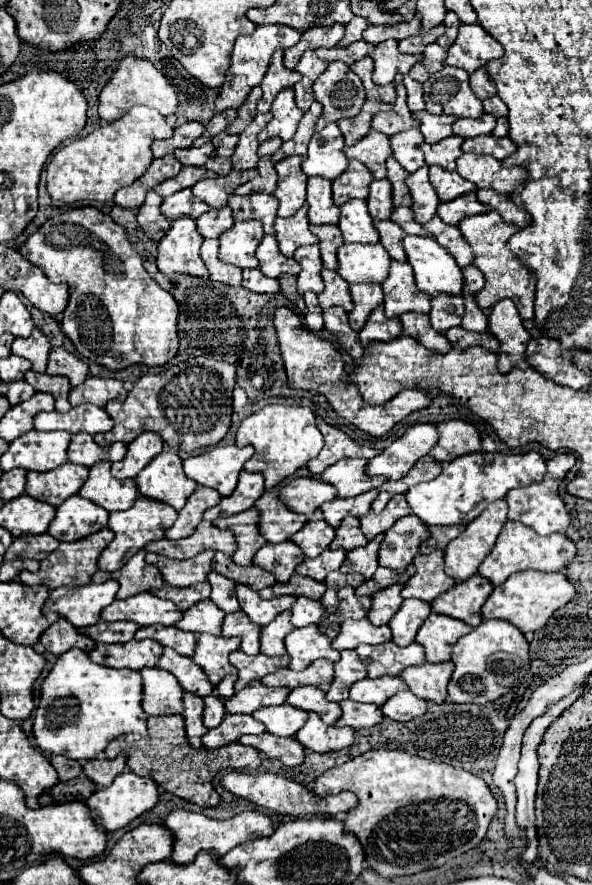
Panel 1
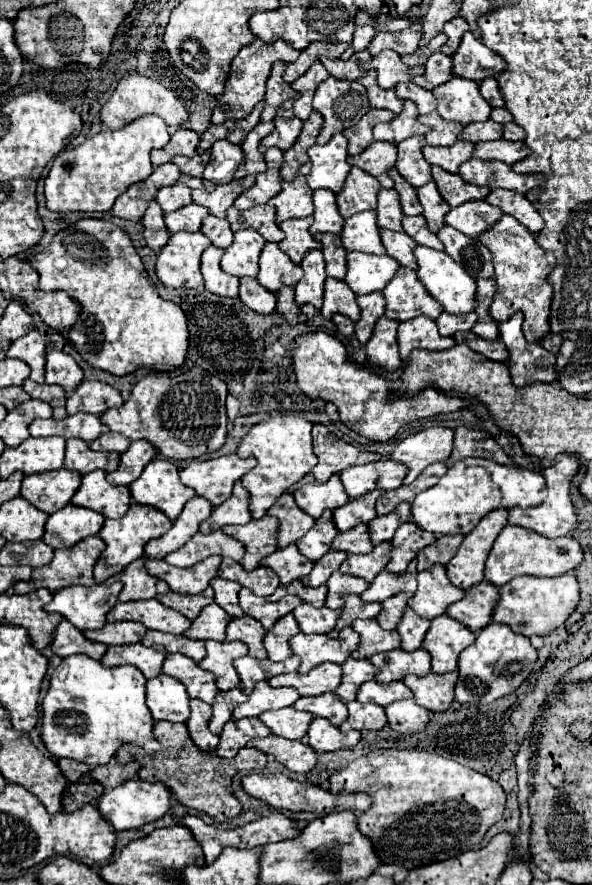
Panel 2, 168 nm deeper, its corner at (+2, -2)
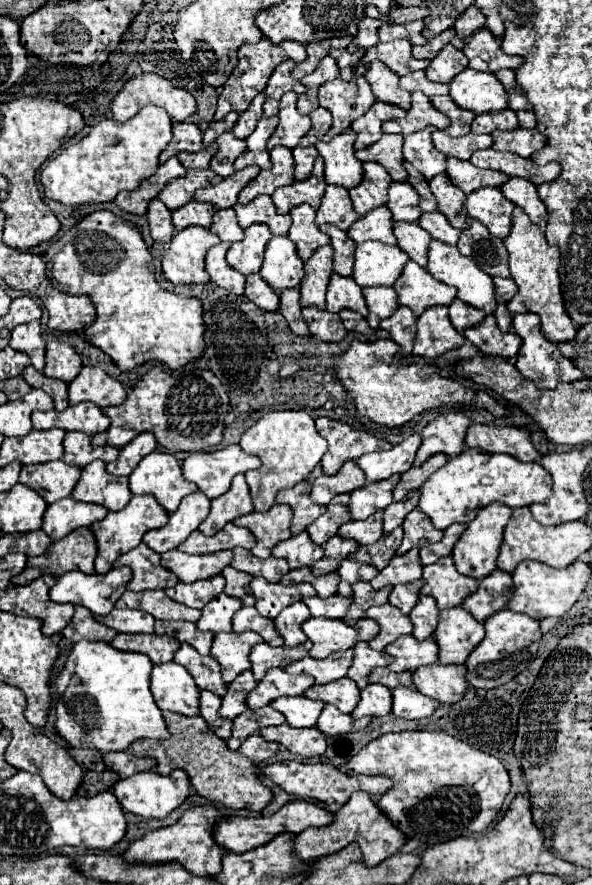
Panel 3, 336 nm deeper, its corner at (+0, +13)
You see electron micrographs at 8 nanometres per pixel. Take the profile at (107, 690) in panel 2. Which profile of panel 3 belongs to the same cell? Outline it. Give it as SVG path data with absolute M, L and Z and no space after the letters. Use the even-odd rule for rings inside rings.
M80 640L56 680L56 730L74 748L122 752L140 738L170 738L162 710L150 692L152 662L146 654L122 652L108 642Z

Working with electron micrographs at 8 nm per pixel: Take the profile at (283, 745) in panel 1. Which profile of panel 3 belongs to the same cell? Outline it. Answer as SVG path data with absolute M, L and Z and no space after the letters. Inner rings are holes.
M288 724L270 726L260 732L260 736L268 742L278 742L294 754L304 758L322 756L328 748L326 736L318 728L292 728Z

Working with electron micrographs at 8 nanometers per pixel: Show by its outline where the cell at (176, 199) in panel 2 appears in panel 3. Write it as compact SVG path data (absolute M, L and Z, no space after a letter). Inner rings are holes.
M202 170L202 172L186 172L184 178L178 178L178 180L172 180L160 194L158 194L158 200L162 200L166 204L168 210L178 210L182 206L186 206L194 192L198 188L208 188L216 182L220 182L222 178L218 178L212 170Z

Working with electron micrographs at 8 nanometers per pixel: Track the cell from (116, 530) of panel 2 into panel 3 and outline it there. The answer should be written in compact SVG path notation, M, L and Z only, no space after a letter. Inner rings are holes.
M132 496L132 500L128 502L128 506L120 512L108 512L108 516L96 524L90 526L94 538L96 538L96 544L98 544L98 556L96 556L96 572L98 574L106 574L108 570L112 570L112 564L114 560L136 548L140 542L142 542L142 536L148 532L148 530L156 530L156 528L162 528L164 524L168 522L168 514L166 510L156 502L154 496Z

